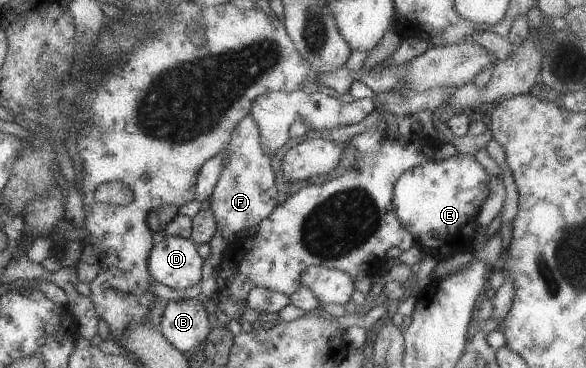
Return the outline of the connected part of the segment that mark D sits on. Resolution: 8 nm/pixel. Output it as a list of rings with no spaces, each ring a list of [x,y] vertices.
[[[166,236],[153,244],[147,268],[156,283],[186,289],[202,279],[204,262],[191,238]]]

